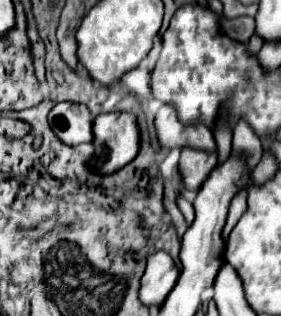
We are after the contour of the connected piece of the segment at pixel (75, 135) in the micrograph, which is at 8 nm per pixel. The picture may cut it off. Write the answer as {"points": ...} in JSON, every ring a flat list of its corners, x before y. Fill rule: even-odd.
{"points":[[57,103,49,113,49,125,67,145,93,141,93,117,85,105]]}

